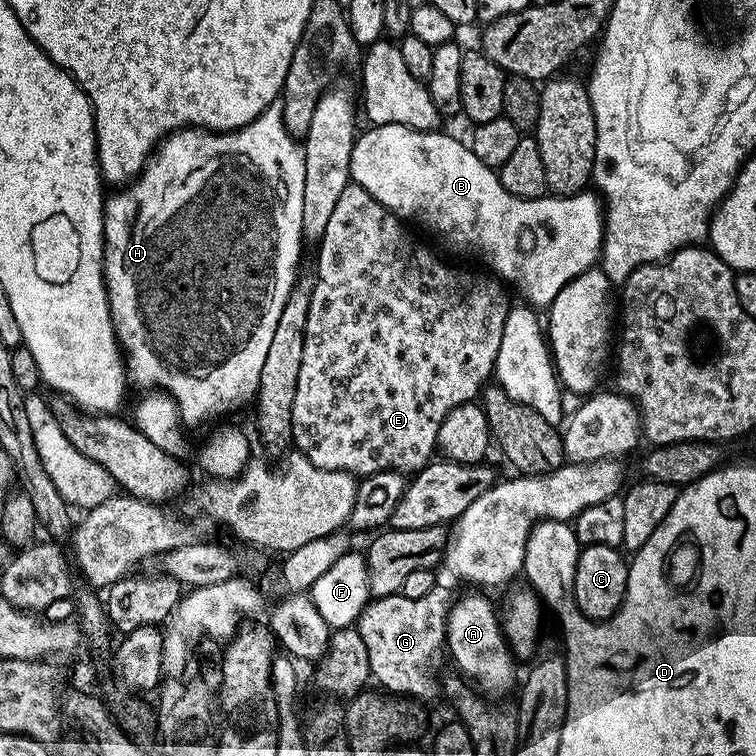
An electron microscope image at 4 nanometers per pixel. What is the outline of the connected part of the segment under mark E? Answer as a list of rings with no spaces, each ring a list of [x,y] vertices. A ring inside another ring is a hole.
[[[349,182],[346,190],[342,190],[338,203],[334,205],[334,214],[330,218],[329,224],[326,226],[326,234],[322,234],[322,238],[318,242],[320,248],[320,257],[316,260],[316,269],[314,275],[316,277],[316,285],[314,286],[314,294],[310,298],[310,314],[306,314],[306,346],[302,350],[302,370],[298,370],[298,390],[294,394],[294,410],[292,411],[292,444],[295,451],[301,452],[306,458],[310,458],[310,462],[314,462],[314,466],[318,466],[322,470],[338,470],[339,472],[349,472],[350,475],[363,478],[381,472],[382,470],[390,470],[403,472],[405,474],[415,474],[433,459],[434,453],[437,451],[436,439],[438,438],[438,430],[442,426],[442,422],[446,418],[446,414],[450,414],[450,410],[454,410],[454,406],[459,404],[467,404],[475,401],[481,395],[482,389],[489,383],[490,377],[496,370],[496,359],[498,358],[498,350],[502,346],[502,330],[506,330],[506,318],[510,301],[504,291],[505,285],[501,283],[495,275],[487,274],[483,276],[480,272],[467,272],[464,268],[451,268],[444,260],[439,260],[430,249],[424,244],[419,244],[410,233],[407,232],[405,221],[401,220],[386,206],[382,206],[382,202],[378,202],[370,194],[366,194],[366,190],[362,190],[362,186]]]

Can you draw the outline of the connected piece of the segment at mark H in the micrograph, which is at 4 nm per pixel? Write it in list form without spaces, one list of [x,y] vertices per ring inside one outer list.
[[[272,103],[254,122],[233,132],[209,132],[206,128],[181,128],[164,137],[148,158],[139,176],[104,201],[104,285],[108,291],[108,305],[112,325],[121,353],[126,357],[126,375],[140,390],[163,390],[178,406],[185,425],[200,424],[211,416],[220,416],[235,404],[244,404],[255,395],[274,329],[282,315],[282,306],[298,275],[300,244],[302,245],[302,186],[306,182],[304,149],[284,128],[284,109]]]

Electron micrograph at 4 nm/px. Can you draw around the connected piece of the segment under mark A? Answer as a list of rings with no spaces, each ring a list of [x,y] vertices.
[[[472,590],[469,596],[464,596],[461,600],[459,597],[448,612],[446,652],[452,655],[453,662],[461,672],[459,675],[469,681],[472,679],[471,683],[481,693],[504,692],[512,683],[517,683],[517,661],[508,646],[507,638],[504,637],[501,617],[492,609],[491,602],[476,592],[479,591]]]

